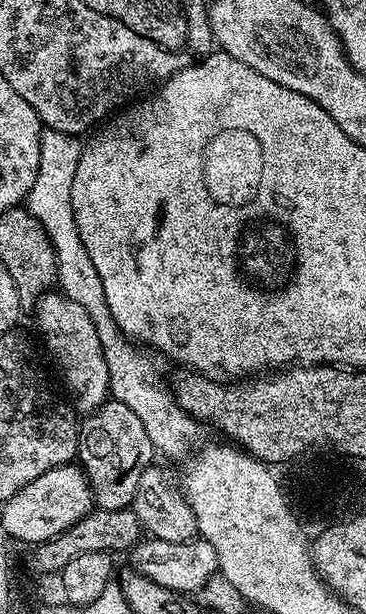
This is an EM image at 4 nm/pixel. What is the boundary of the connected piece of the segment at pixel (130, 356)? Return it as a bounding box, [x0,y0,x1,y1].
[26,131,201,461]

